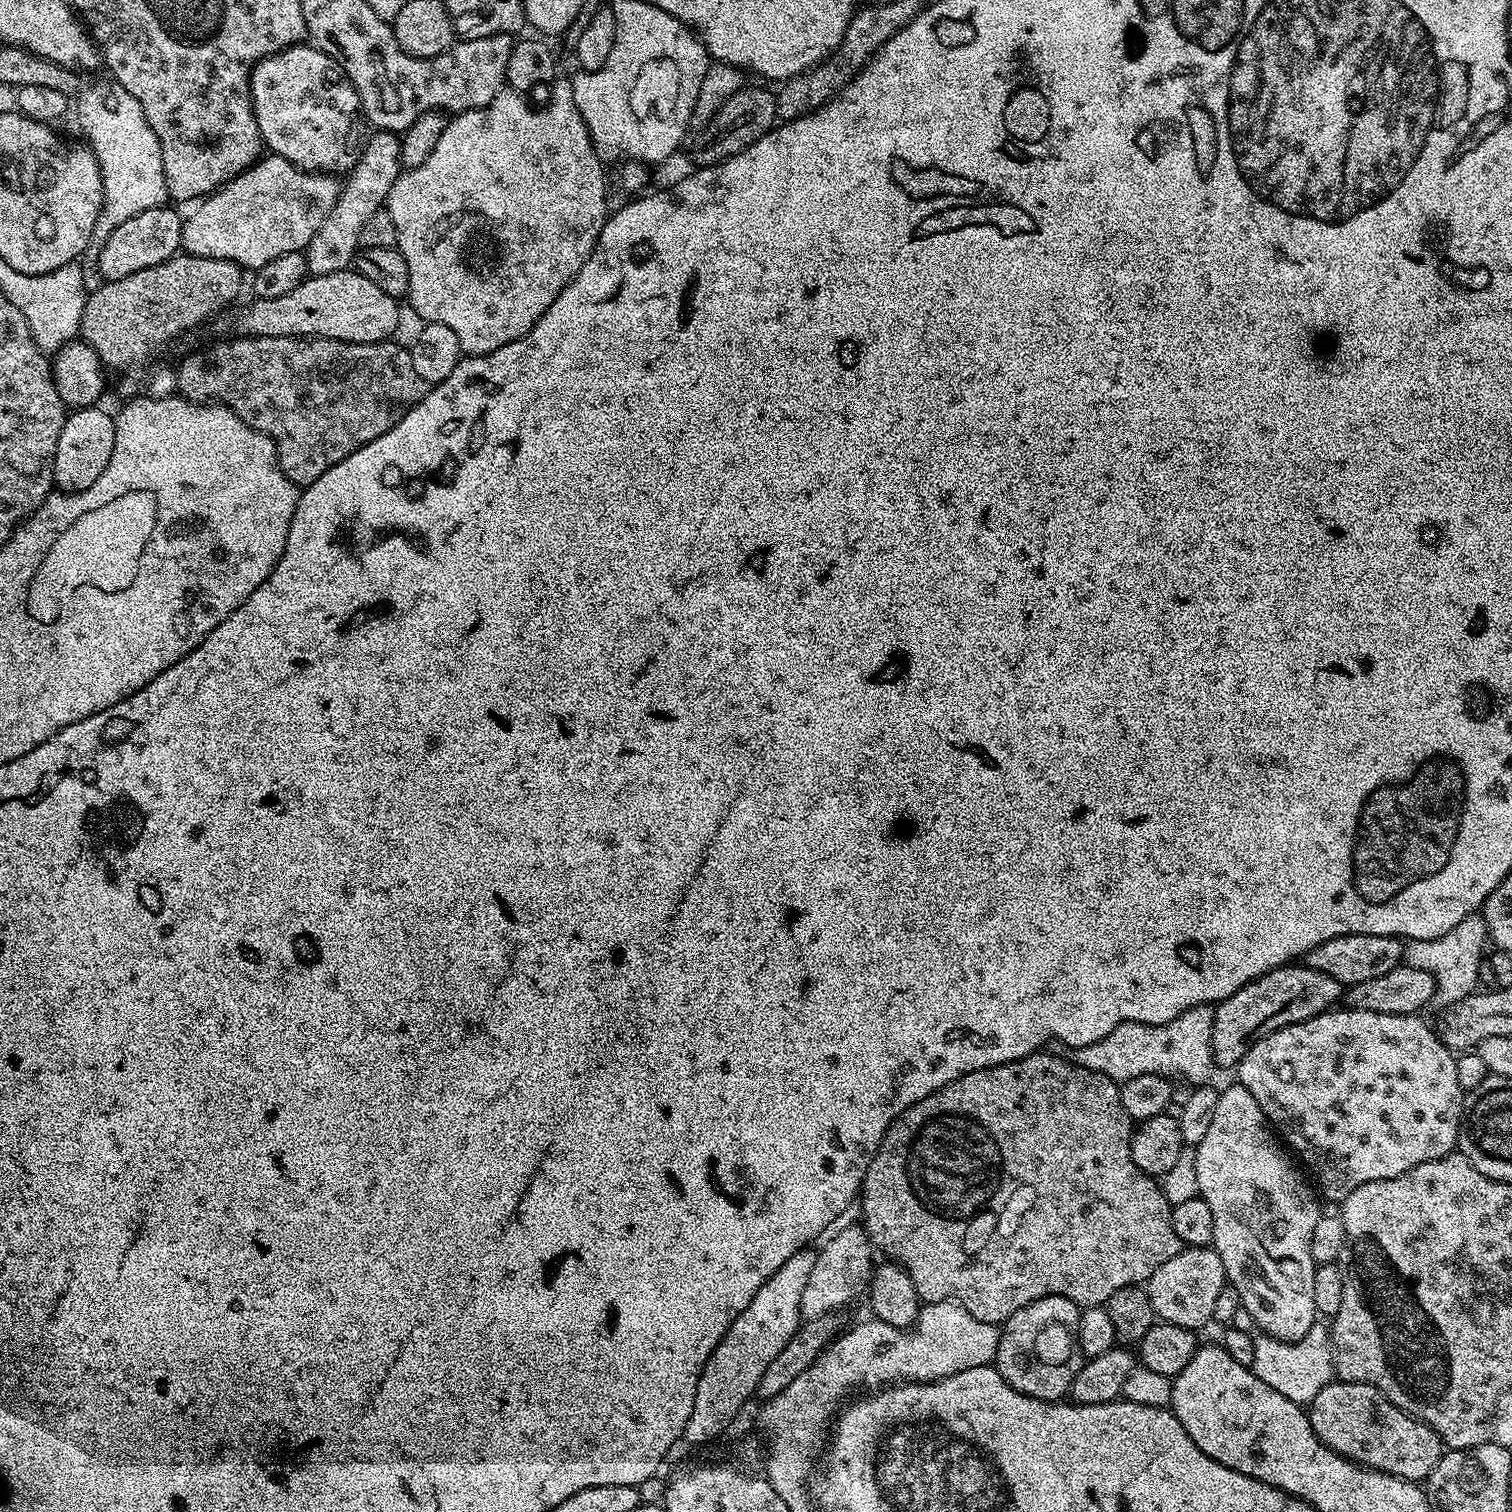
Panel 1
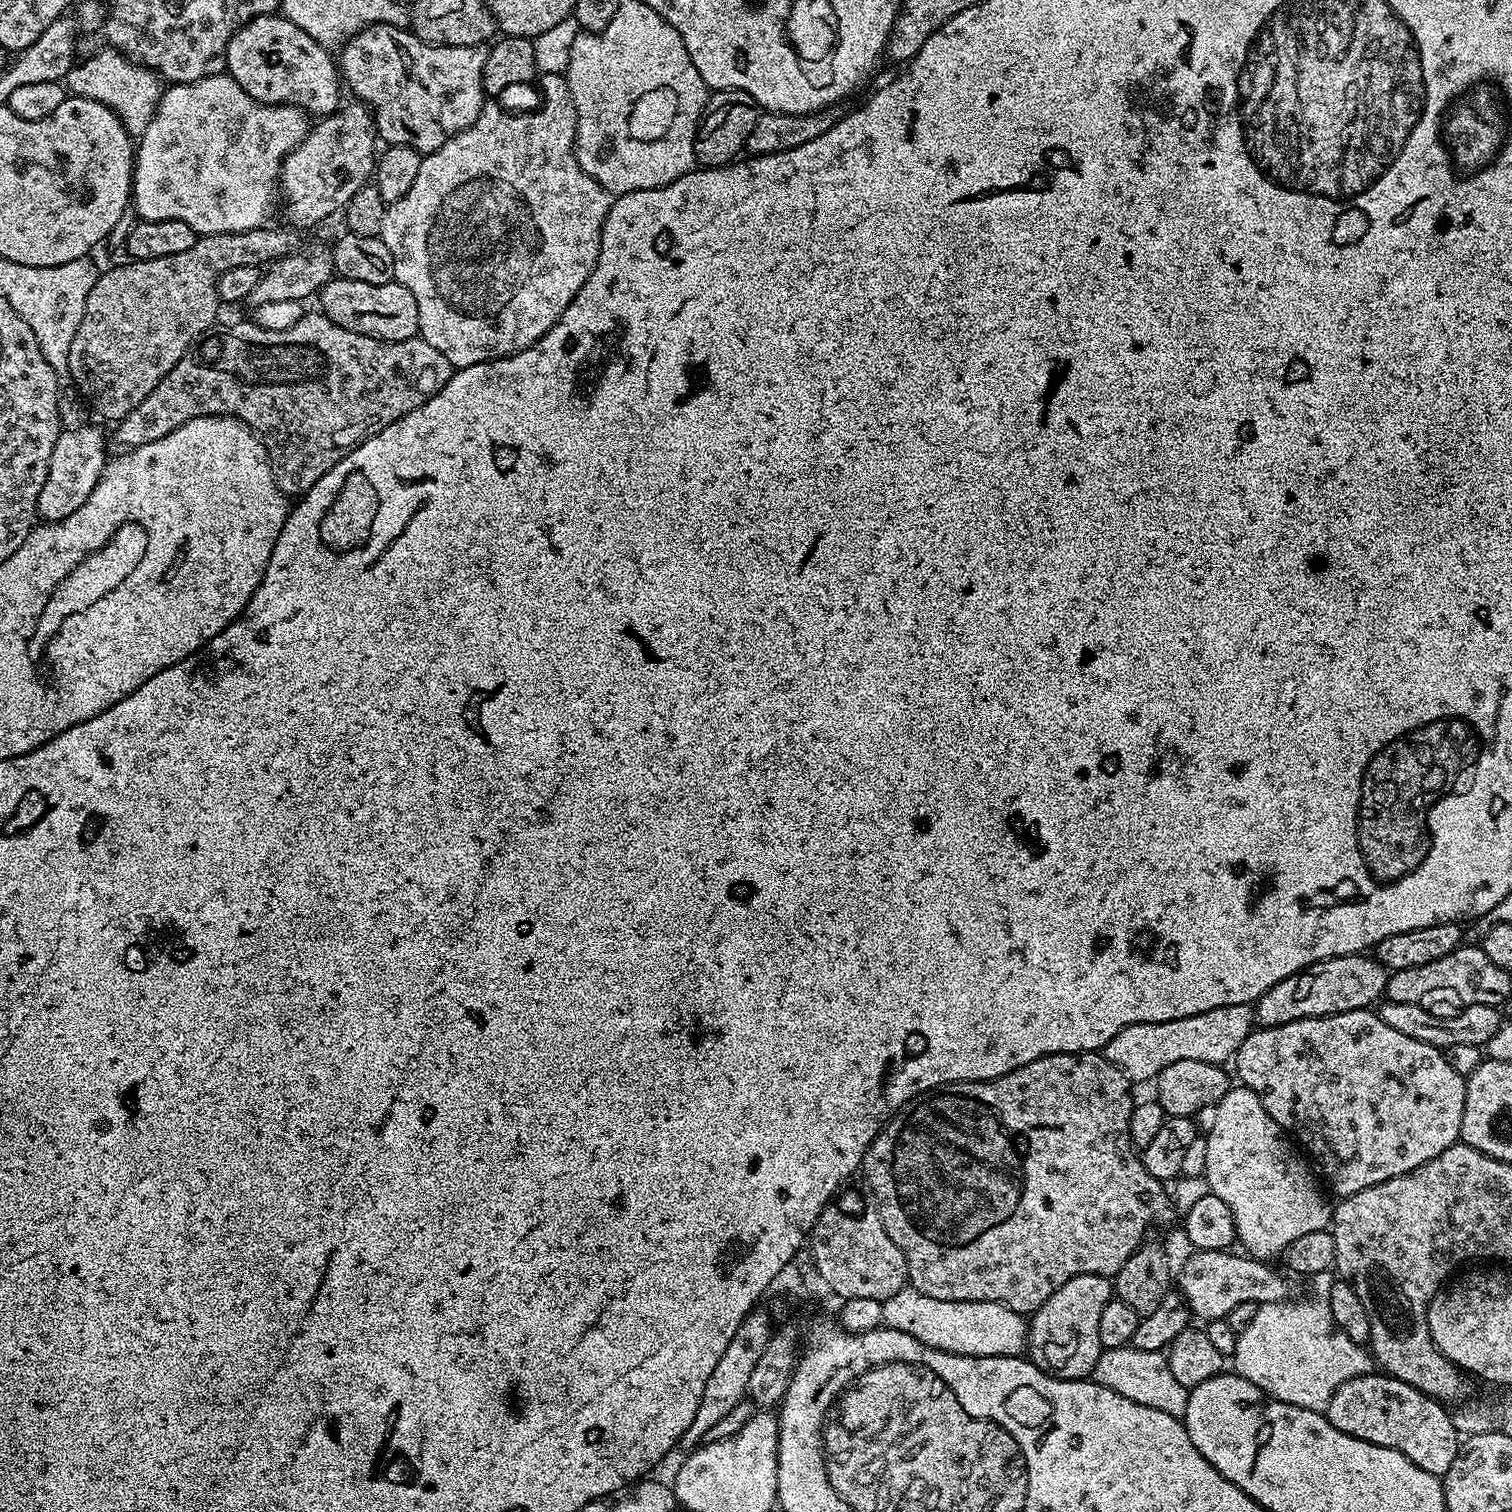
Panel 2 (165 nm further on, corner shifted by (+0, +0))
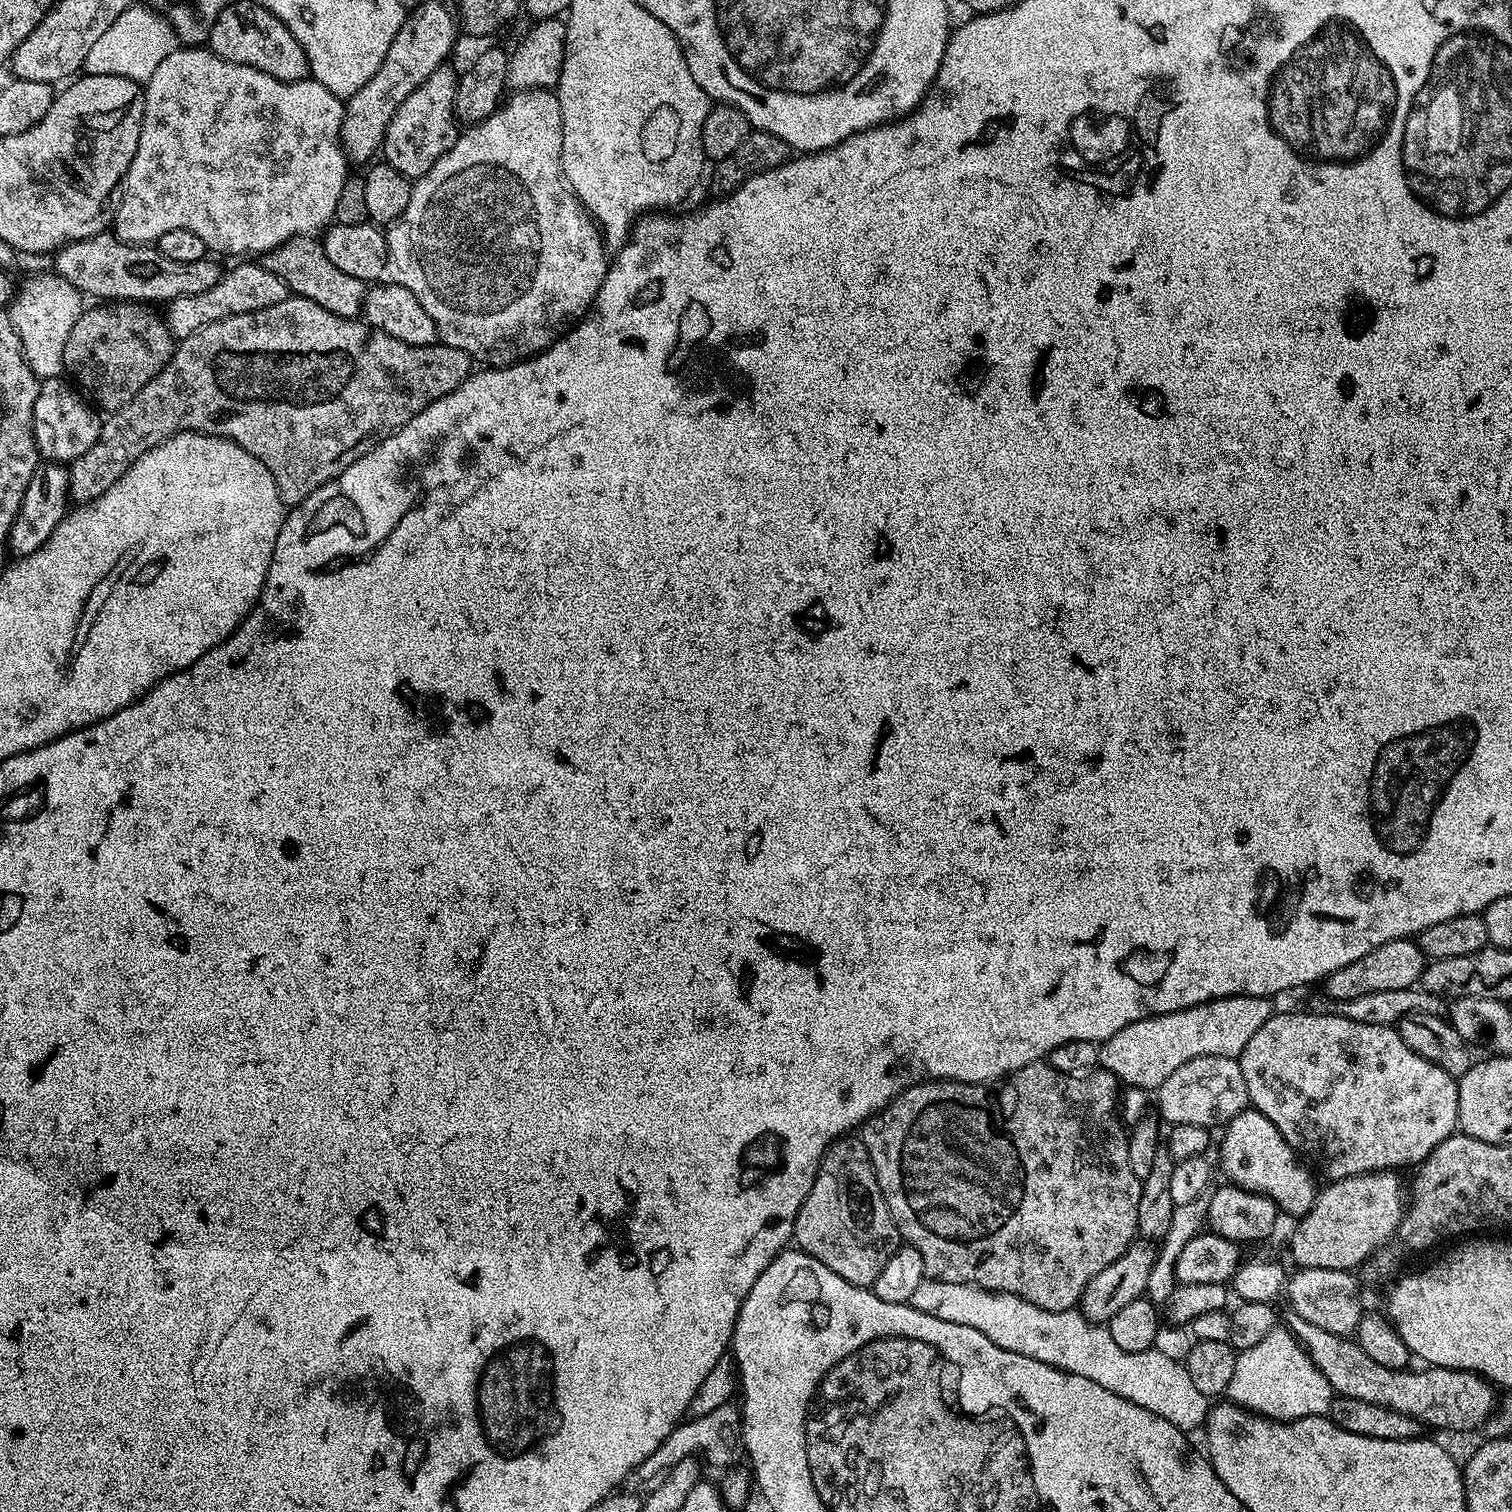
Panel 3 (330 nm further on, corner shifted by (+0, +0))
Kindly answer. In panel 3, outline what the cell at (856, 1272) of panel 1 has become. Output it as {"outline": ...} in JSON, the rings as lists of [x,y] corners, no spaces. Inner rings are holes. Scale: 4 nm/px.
{"outline":[[[729,1402],[718,1406],[718,1410],[713,1410],[711,1414],[702,1414],[695,1418],[685,1419],[677,1424],[676,1429],[642,1462],[631,1472],[626,1481],[627,1491],[636,1494],[643,1490],[651,1489],[664,1479],[672,1467],[677,1466],[678,1462],[687,1456],[699,1458],[705,1465],[713,1464],[716,1468],[731,1469],[739,1460],[745,1459],[744,1450],[744,1418],[739,1407],[735,1408],[735,1403]]]}

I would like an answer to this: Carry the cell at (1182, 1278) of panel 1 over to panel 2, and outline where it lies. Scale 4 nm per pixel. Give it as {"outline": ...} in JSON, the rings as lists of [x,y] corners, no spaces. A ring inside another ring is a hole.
{"outline":[[[1193,1251],[1192,1257],[1178,1268],[1178,1291],[1188,1306],[1188,1311],[1201,1322],[1222,1320],[1228,1317],[1234,1306],[1242,1302],[1256,1305],[1289,1299],[1288,1284],[1265,1261],[1253,1260],[1247,1254],[1235,1256],[1235,1251]]]}

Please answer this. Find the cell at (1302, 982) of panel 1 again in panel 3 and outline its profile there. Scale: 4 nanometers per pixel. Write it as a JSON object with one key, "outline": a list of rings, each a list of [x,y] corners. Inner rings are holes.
{"outline":[[[1405,938],[1391,940],[1377,948],[1371,948],[1358,962],[1350,962],[1350,966],[1342,966],[1342,970],[1334,970],[1323,981],[1323,991],[1330,1000],[1349,1000],[1359,998],[1362,994],[1374,994],[1381,990],[1406,990],[1419,985],[1426,967],[1426,957],[1415,939]]]}

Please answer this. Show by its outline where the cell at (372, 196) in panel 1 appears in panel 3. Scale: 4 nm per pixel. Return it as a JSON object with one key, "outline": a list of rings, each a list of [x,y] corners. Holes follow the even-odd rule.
{"outline":[[[236,262],[232,269],[225,271],[218,282],[210,289],[200,294],[184,295],[167,303],[164,310],[164,321],[175,339],[181,340],[197,332],[202,326],[210,322],[220,321],[224,317],[234,314],[252,313],[254,310],[266,309],[288,299],[290,293],[284,280],[270,270],[266,270],[263,263]]]}

